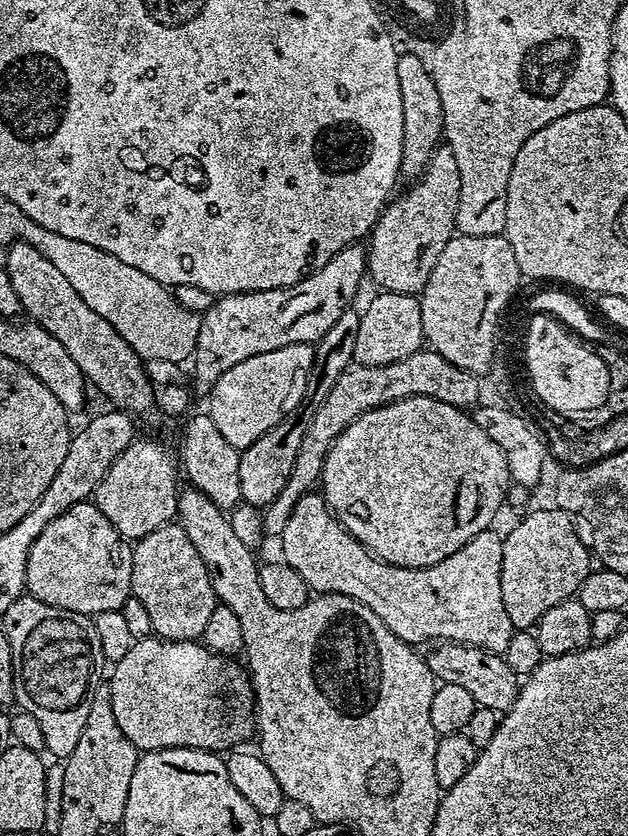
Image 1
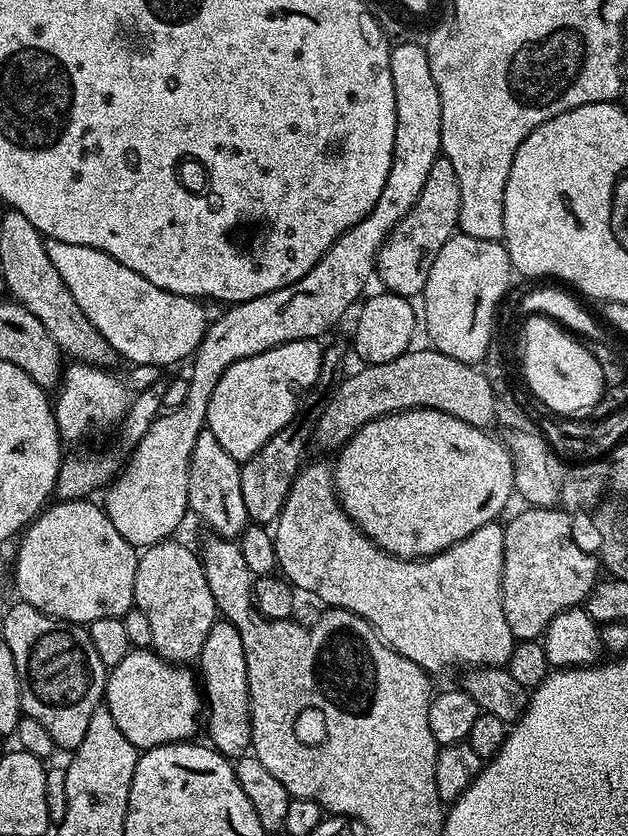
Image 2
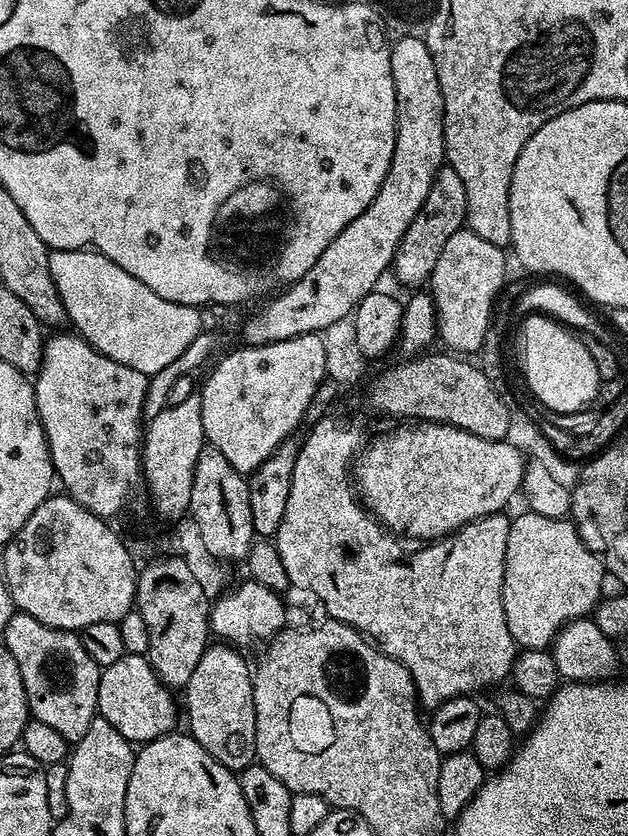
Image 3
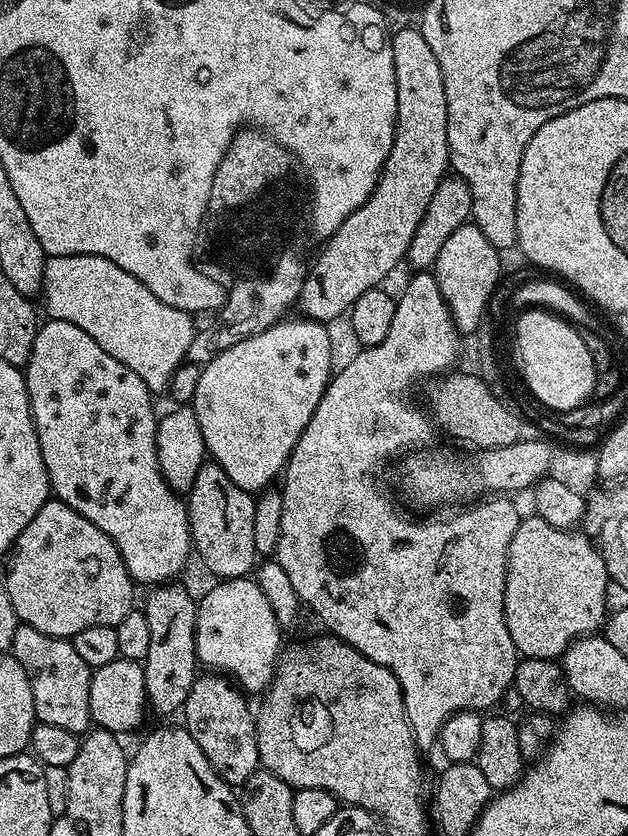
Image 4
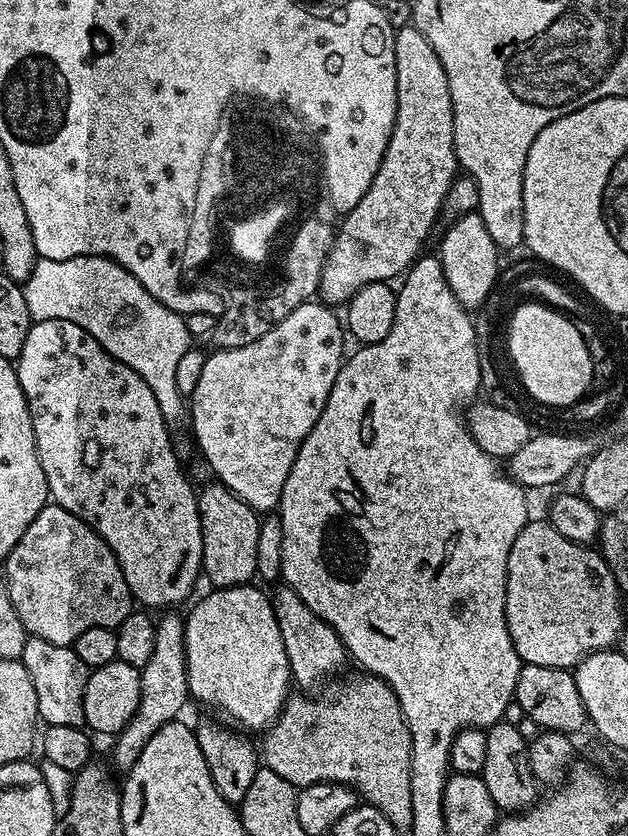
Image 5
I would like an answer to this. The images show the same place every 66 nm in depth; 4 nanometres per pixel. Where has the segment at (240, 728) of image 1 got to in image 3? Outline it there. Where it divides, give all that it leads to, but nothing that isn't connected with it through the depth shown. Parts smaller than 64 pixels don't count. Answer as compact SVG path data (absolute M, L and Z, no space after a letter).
M125 654L114 662L114 666L103 669L98 682L97 713L122 734L122 738L131 740L133 745L143 746L159 736L167 736L173 731L178 716L178 700L172 696L165 685L156 677L156 671L150 666L147 656L129 656Z

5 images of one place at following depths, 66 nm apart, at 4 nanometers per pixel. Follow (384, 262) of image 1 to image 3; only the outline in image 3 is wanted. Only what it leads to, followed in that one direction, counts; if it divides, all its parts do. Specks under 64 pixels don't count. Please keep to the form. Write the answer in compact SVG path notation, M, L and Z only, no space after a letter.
M445 166L434 178L434 186L430 190L430 194L426 194L426 202L422 202L422 210L418 210L418 214L414 214L414 222L410 222L406 234L402 234L402 242L398 242L398 250L392 259L391 275L396 275L398 283L412 288L408 290L416 290L427 285L432 279L434 266L438 266L438 257L446 247L446 242L450 242L450 238L454 238L454 234L465 227L467 218L466 186L462 186L462 178L458 178L458 174L453 168Z

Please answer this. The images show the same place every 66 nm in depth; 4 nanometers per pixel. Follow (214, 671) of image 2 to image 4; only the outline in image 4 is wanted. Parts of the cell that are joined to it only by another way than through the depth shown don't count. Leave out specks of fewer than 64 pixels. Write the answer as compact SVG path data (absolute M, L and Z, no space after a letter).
M223 674L197 675L194 686L182 709L183 727L202 746L202 754L214 766L223 780L233 786L242 786L261 767L256 737L256 718L248 709L249 697L229 677Z

